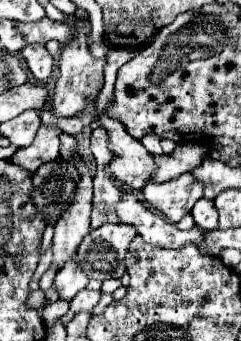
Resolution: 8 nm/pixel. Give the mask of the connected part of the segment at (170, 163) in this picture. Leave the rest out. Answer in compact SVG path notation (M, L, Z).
M196 142L176 144L172 154L154 156L158 170L152 176L152 180L154 182L176 180L176 176L182 176L186 172L192 172L192 168L198 168L204 162L204 156L210 156L210 148L204 144L196 144Z

